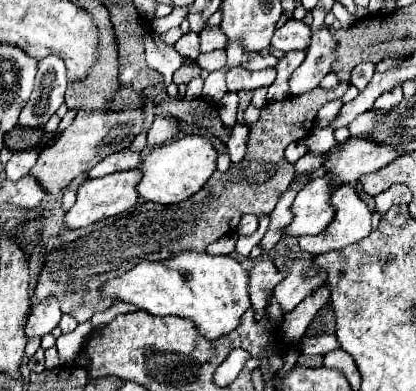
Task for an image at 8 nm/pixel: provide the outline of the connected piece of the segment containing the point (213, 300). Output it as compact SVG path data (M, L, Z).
M181 252L179 256L163 262L141 262L133 270L125 272L121 278L109 280L103 290L105 296L139 306L141 310L155 316L181 316L189 318L199 334L209 340L217 340L233 332L241 324L241 316L251 308L249 300L249 272L231 256L209 256L207 252Z

